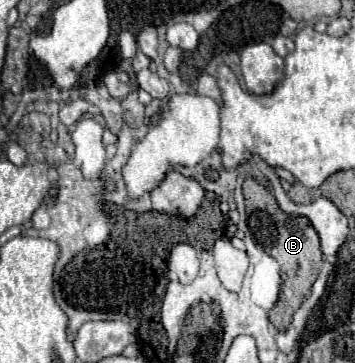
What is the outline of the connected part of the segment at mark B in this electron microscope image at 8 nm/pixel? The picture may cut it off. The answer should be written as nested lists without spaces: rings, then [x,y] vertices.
[[[248,177],[244,181],[244,197],[246,197],[248,225],[254,233],[254,237],[280,265],[282,289],[280,289],[280,297],[278,297],[276,307],[270,311],[270,321],[276,327],[276,331],[284,331],[290,325],[294,311],[310,295],[310,287],[312,287],[312,283],[316,281],[316,277],[320,273],[322,251],[320,251],[318,233],[306,217],[284,213],[278,207],[274,193],[266,185],[258,183],[254,177]]]

